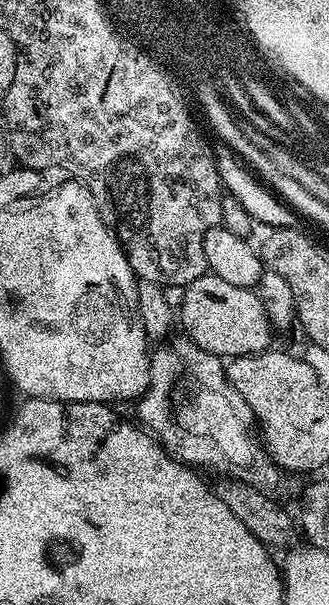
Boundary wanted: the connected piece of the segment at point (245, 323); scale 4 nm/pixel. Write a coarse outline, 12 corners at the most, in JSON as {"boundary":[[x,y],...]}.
{"boundary":[[205,273],[182,288],[178,322],[220,357],[272,346],[258,290]]}

